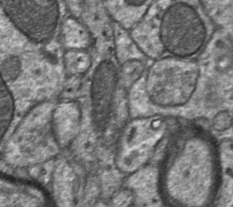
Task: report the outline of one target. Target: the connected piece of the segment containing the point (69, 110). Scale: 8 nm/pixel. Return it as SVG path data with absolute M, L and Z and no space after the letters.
M60 100L52 118L55 138L61 149L67 149L79 131L80 108L76 100Z

